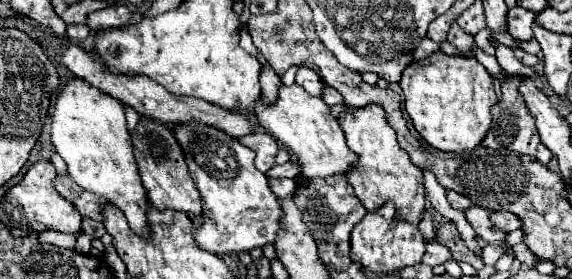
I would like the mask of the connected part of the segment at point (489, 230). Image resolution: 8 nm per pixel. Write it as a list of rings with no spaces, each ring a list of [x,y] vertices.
[[[471,206],[469,210],[465,210],[465,218],[475,228],[477,236],[485,244],[503,244],[507,240],[507,234],[505,232],[493,228],[493,224],[489,220],[489,210],[485,210],[481,206]]]

